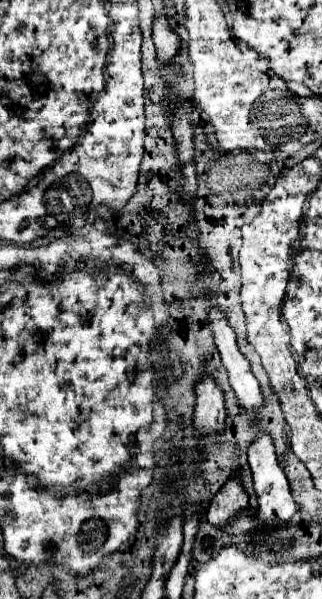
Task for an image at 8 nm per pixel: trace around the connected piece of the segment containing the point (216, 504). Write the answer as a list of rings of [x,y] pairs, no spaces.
[[[233,477],[211,499],[209,509],[207,509],[207,521],[211,525],[227,525],[235,513],[249,507],[247,501],[249,501],[249,495],[247,495],[243,483],[237,477]]]

